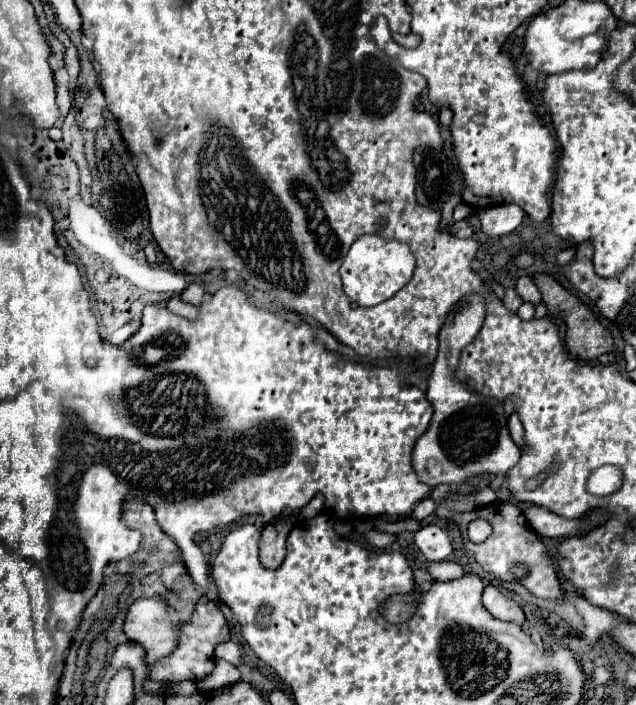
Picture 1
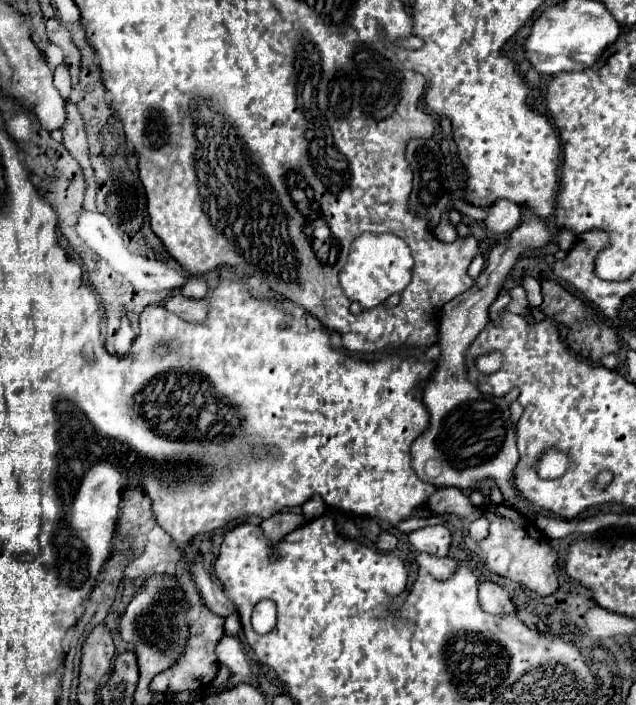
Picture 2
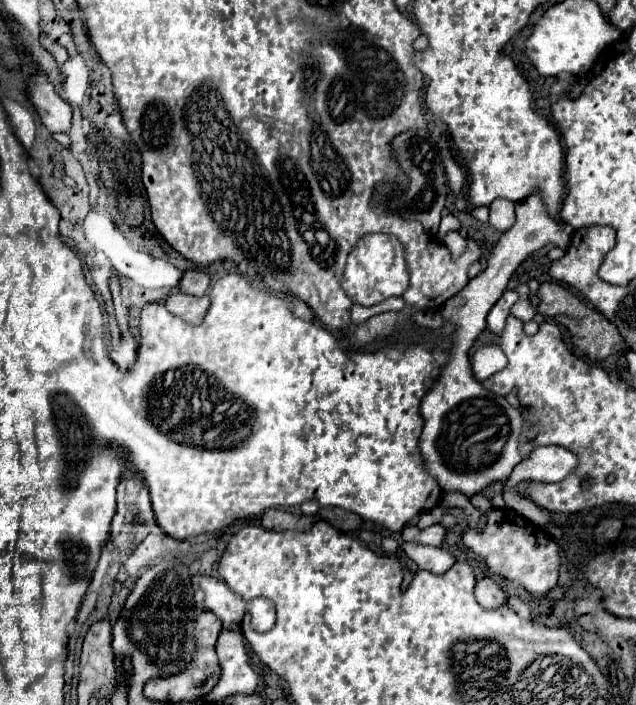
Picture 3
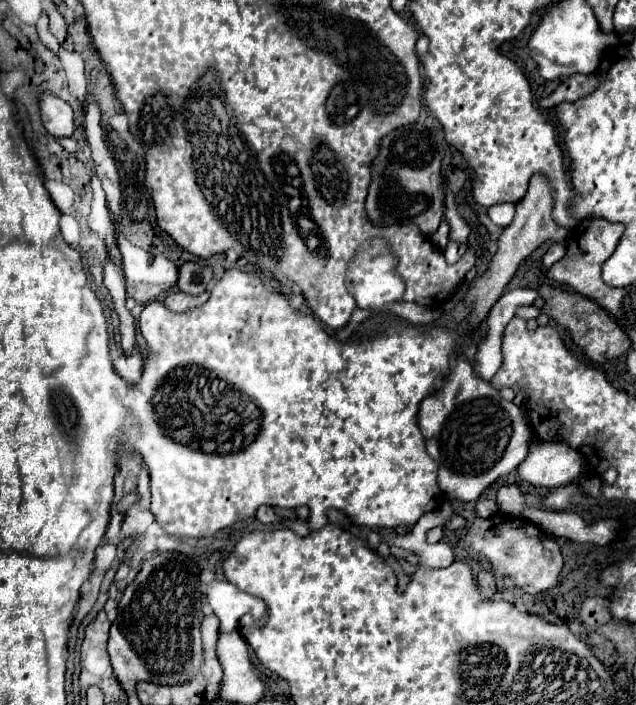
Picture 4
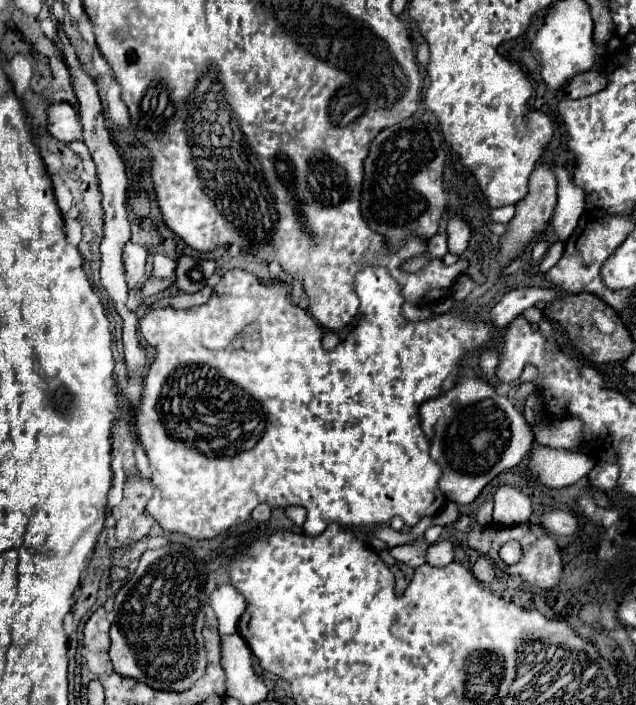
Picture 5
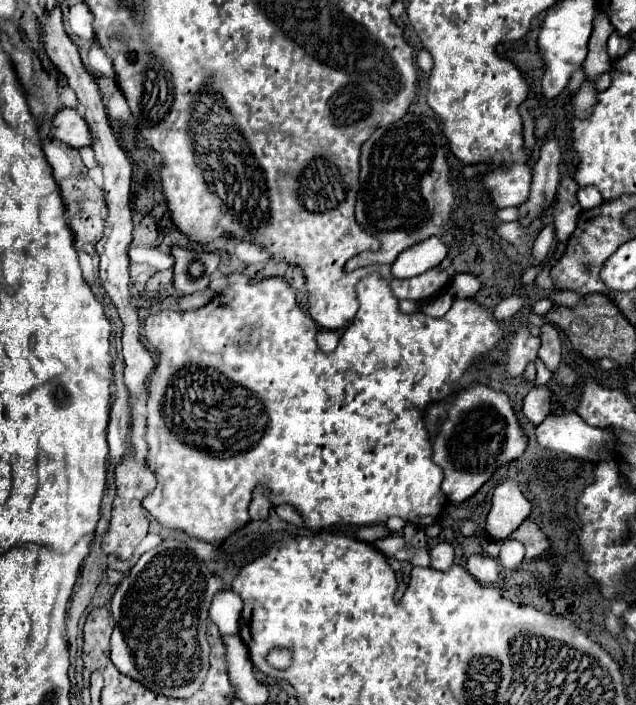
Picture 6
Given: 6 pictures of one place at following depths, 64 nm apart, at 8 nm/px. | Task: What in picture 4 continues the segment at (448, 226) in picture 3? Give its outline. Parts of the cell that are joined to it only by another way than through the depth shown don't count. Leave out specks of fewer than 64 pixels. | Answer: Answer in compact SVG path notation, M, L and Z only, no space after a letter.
M444 218L444 220L442 220L442 224L440 224L440 228L436 230L436 234L432 236L432 242L434 242L440 250L444 250L444 248L446 248L446 242L448 242L448 232L450 232L450 224L448 224L448 220Z

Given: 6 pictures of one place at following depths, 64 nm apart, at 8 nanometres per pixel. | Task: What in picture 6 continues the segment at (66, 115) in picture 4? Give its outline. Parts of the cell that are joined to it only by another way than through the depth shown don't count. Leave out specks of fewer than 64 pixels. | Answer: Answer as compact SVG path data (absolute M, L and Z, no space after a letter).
M72 108L58 110L52 120L52 126L54 126L54 136L70 144L72 148L90 146L90 128L78 110Z

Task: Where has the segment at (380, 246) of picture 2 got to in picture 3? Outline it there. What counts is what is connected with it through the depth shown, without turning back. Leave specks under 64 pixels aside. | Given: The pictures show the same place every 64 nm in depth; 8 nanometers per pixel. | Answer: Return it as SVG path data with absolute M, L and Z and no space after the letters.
M366 234L348 256L342 276L342 288L346 288L346 294L352 296L354 302L372 306L390 296L402 296L408 288L408 278L410 276L404 246L390 234Z

